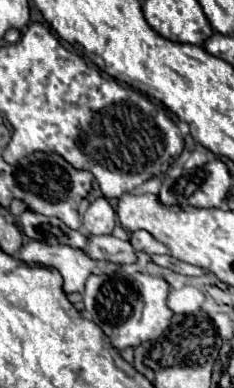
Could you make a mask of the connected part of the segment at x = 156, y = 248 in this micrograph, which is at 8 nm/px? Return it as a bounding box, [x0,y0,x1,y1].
[129,231,169,255]

